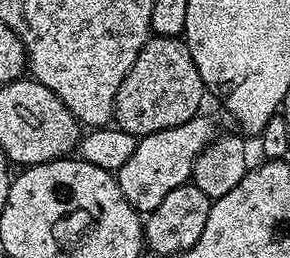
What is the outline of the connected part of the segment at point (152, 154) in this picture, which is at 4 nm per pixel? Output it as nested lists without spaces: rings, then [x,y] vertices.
[[[206,113],[194,115],[184,125],[176,125],[172,129],[160,129],[160,133],[141,136],[136,145],[136,153],[120,165],[116,178],[120,185],[120,193],[135,207],[139,213],[149,213],[180,185],[191,182],[196,157],[216,137],[214,123]]]

